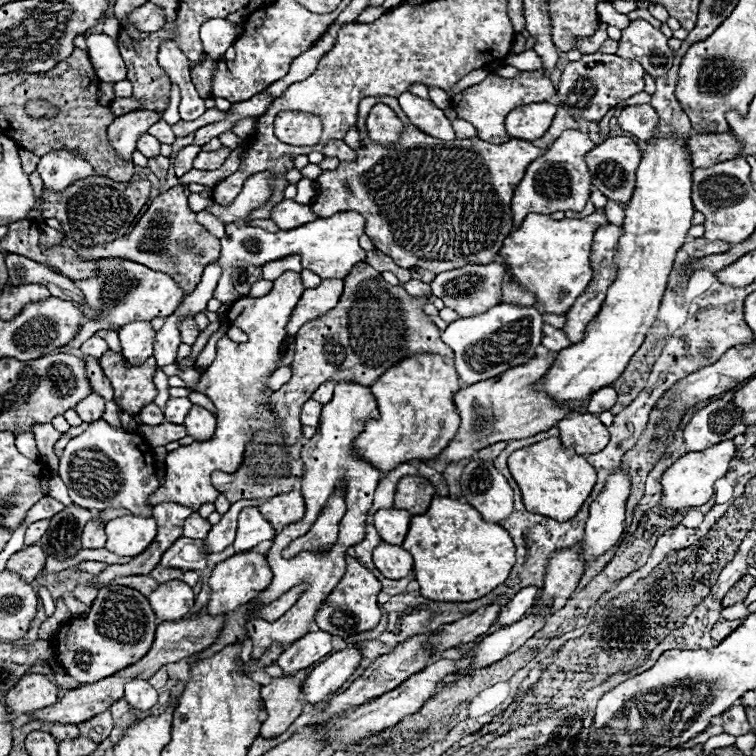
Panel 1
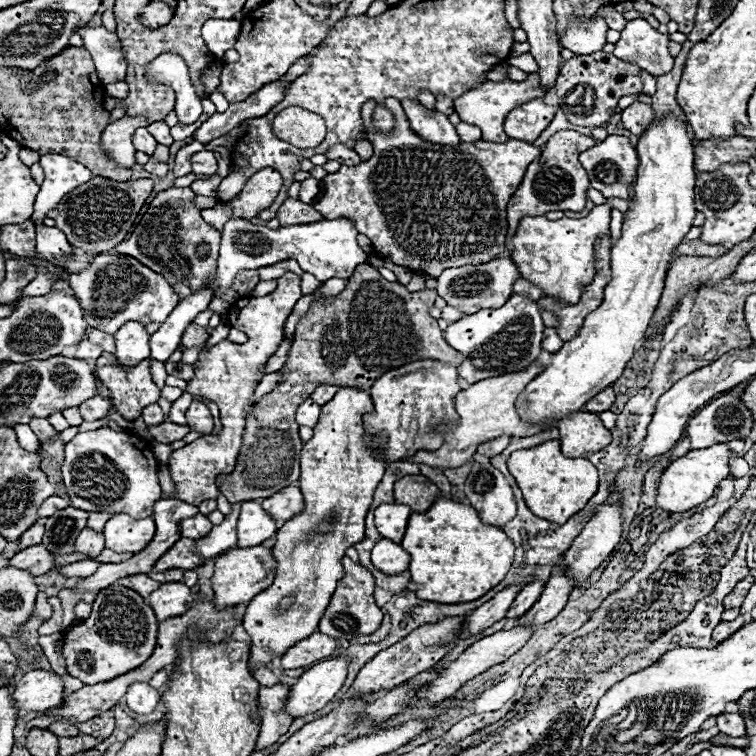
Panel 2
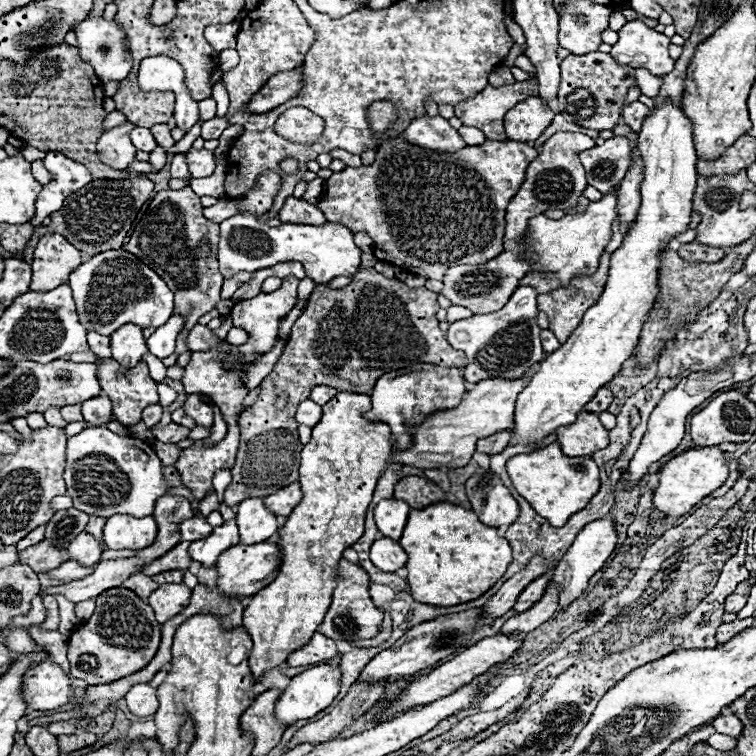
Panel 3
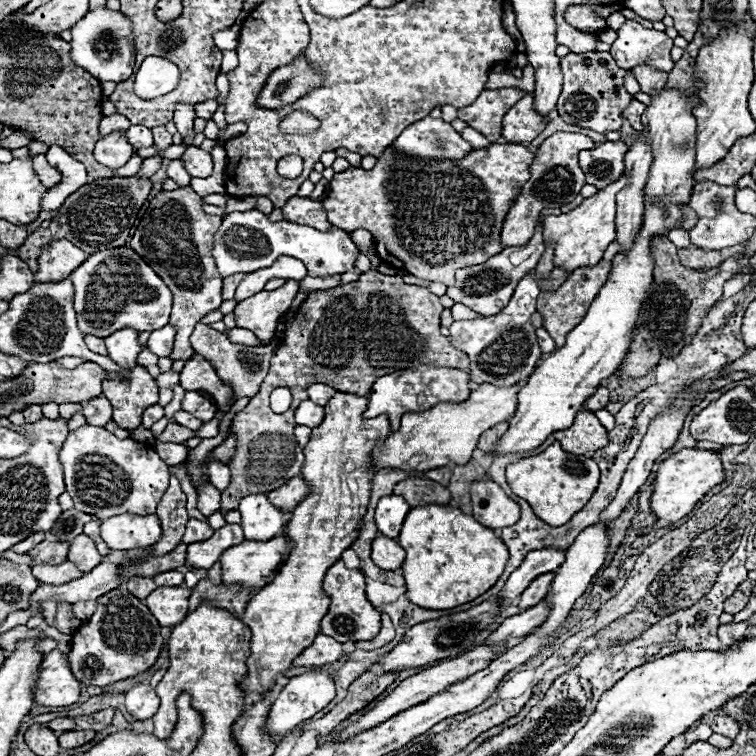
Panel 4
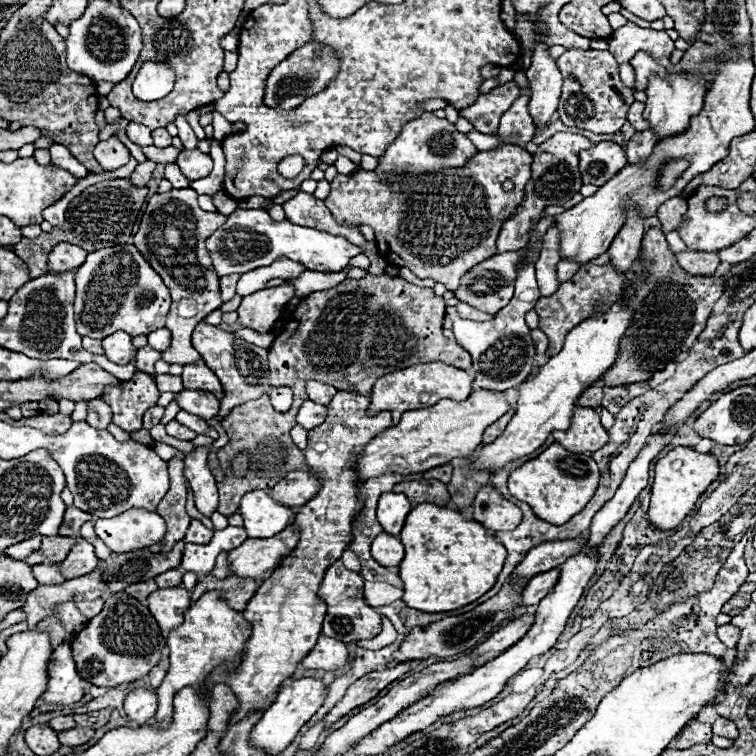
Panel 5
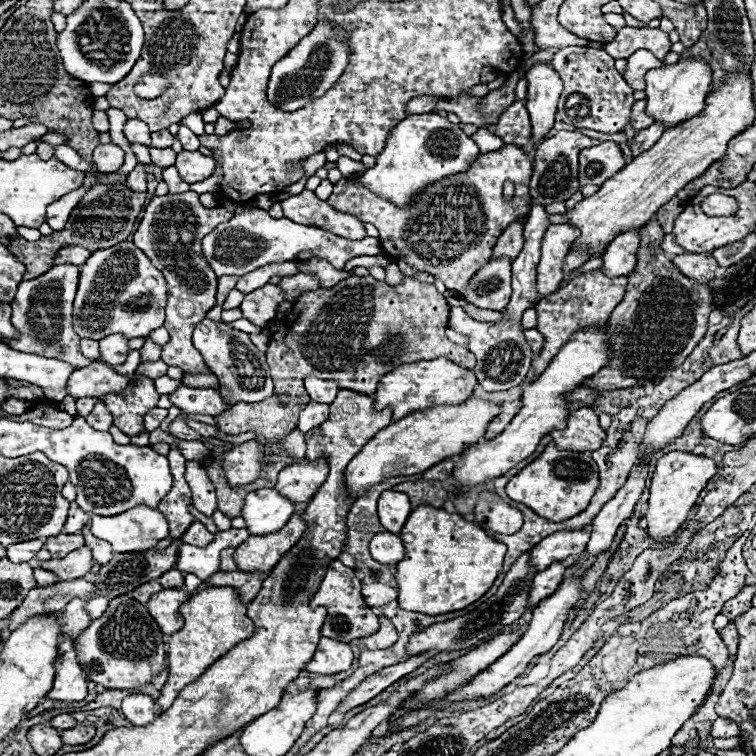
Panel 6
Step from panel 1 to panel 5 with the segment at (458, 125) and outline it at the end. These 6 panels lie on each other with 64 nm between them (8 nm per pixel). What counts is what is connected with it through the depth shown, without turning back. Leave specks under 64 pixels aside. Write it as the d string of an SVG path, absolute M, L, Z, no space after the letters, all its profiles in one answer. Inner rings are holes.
M476 130L468 132L466 136L468 136L468 138L474 142L474 146L476 146L478 150L492 150L492 148L496 148L496 146L500 144L496 136L490 136L490 134L482 134L482 132L476 132Z

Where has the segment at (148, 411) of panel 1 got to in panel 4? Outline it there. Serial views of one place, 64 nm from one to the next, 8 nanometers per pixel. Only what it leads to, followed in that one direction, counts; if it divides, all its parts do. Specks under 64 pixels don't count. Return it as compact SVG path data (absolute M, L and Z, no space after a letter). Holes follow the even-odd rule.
M158 404L148 406L148 408L144 410L144 420L142 420L142 426L144 426L144 428L150 428L150 426L152 426L154 422L158 422L162 416L164 416L164 408L162 408L162 406L158 406Z

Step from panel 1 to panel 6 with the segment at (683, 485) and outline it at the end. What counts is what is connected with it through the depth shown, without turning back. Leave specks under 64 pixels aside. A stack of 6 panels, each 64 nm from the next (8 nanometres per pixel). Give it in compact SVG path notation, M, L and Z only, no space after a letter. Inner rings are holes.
M668 452L664 454L654 470L652 484L650 484L650 500L648 500L648 532L656 540L664 540L672 536L680 524L688 518L688 510L696 504L700 492L706 488L708 480L718 472L718 466L712 458L698 456L692 452Z

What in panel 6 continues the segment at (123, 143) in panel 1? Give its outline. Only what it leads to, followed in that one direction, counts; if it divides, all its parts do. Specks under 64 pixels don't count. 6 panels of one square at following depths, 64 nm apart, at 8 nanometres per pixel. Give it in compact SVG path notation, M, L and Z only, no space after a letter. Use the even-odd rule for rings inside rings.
M98 144L94 150L94 164L98 172L116 172L124 164L124 150L114 144Z

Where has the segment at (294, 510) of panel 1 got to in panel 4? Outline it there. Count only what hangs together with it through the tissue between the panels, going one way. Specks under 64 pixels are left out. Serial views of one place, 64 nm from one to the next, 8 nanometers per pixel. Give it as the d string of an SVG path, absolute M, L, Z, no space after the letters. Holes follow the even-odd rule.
M296 476L288 484L268 492L268 500L272 506L278 506L282 512L292 512L294 506L298 506L298 502L302 502L306 492L308 492L308 486L304 484L302 476Z

